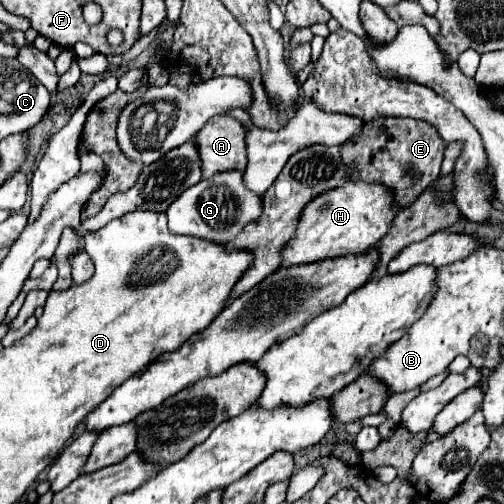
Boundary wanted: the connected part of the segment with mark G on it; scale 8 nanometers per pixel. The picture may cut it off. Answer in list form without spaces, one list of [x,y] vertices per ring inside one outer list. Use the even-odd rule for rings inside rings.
[[[240,171],[218,173],[212,179],[200,181],[192,189],[186,189],[168,207],[166,215],[172,233],[194,235],[216,243],[230,243],[248,221],[256,221],[256,217],[260,217],[260,195],[244,189]]]

